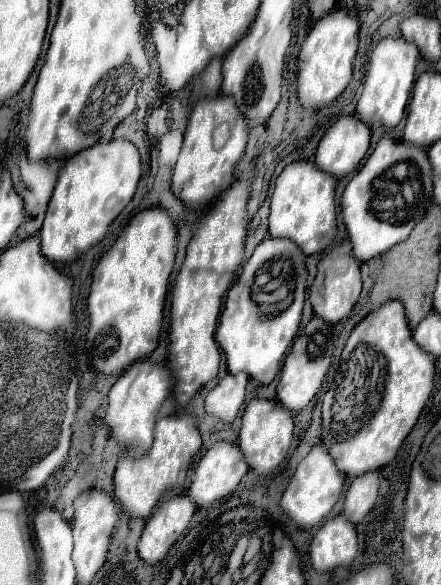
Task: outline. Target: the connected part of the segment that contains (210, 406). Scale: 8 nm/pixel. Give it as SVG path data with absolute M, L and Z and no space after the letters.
M244 372L222 376L206 396L206 410L224 422L232 422L244 404L246 384L248 376Z

